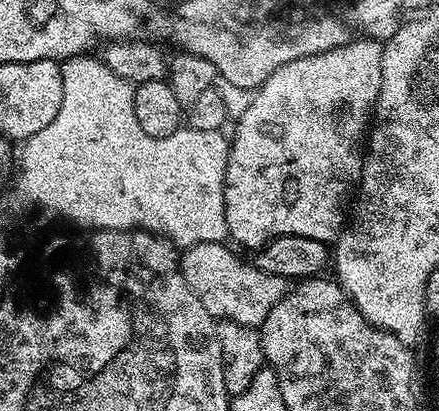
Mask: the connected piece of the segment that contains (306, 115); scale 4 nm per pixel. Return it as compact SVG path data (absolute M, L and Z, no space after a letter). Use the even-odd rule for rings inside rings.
M357 38L341 48L335 48L325 54L317 54L309 58L299 58L297 62L287 62L281 70L273 70L273 74L254 93L249 110L238 116L234 121L235 137L230 137L231 153L225 174L225 220L227 235L233 241L244 244L250 250L258 250L277 236L300 236L301 238L317 238L324 242L338 240L339 233L345 227L343 211L347 208L347 199L352 199L359 178L363 175L365 159L365 133L373 116L373 106L379 100L381 90L381 62L383 61L383 44L380 41Z

